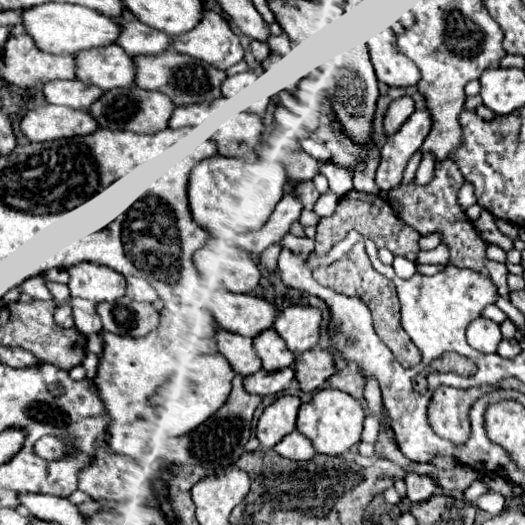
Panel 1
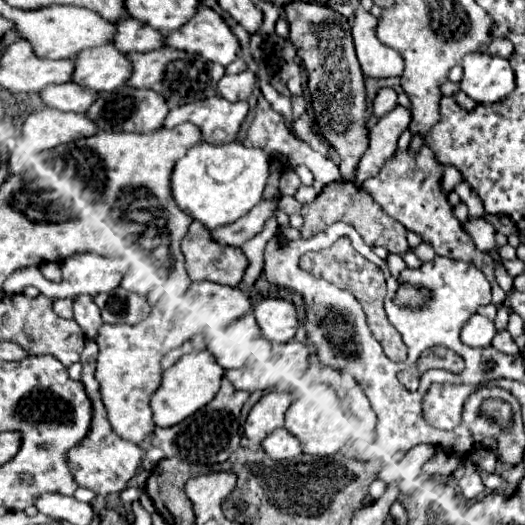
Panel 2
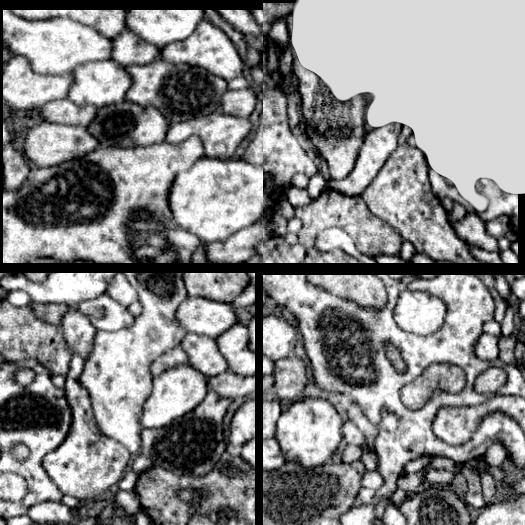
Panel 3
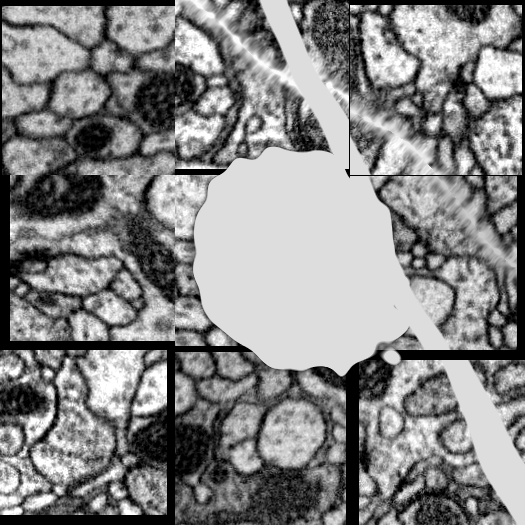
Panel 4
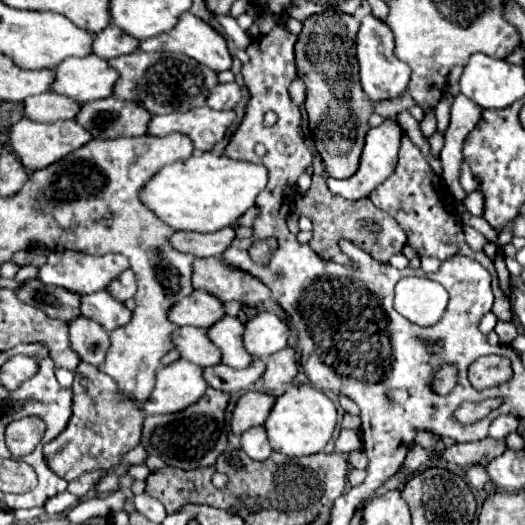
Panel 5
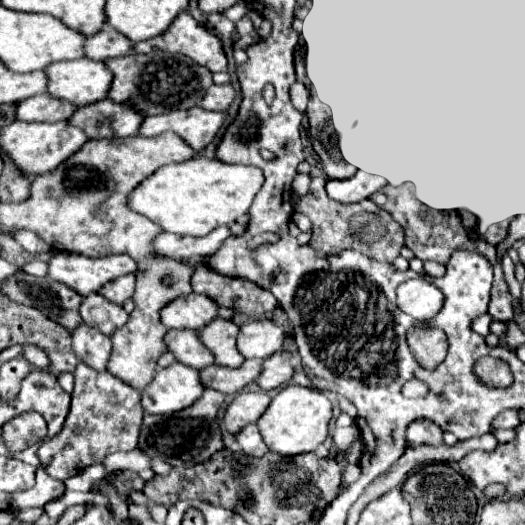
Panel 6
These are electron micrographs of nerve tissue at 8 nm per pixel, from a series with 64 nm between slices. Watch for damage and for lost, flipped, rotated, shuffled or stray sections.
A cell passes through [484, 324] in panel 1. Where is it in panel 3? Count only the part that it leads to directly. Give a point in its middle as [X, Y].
[487, 349]

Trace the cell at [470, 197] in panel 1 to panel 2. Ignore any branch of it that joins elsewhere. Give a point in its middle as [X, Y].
[452, 177]

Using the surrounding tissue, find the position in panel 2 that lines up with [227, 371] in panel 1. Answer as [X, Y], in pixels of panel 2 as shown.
[218, 364]

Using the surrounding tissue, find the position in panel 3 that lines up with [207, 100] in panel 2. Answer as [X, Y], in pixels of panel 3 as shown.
[214, 114]

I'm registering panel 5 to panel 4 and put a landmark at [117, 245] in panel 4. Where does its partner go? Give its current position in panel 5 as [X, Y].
[123, 241]

